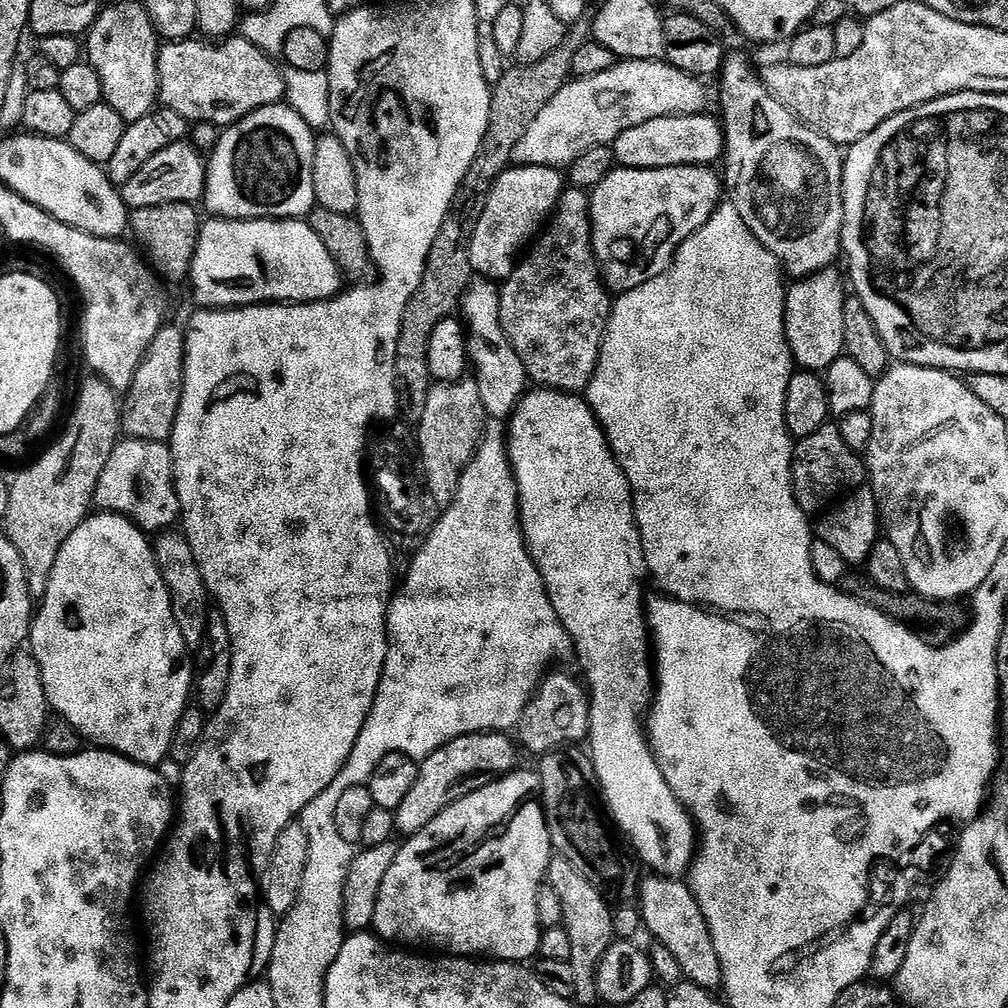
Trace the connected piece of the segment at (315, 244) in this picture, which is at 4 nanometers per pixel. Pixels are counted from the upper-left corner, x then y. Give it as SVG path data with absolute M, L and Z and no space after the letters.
M208 218L200 225L197 250L194 254L190 275L192 292L201 309L246 308L254 304L287 302L312 304L316 300L331 300L342 291L342 273L330 258L322 238L314 234L312 227L303 219L294 220L225 220Z

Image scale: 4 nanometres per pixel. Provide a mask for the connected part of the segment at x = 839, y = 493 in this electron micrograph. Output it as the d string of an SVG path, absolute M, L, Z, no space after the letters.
M835 423L824 424L814 434L796 440L792 450L792 487L796 489L796 501L804 512L820 514L833 507L841 498L866 484L866 460L861 453L850 450Z

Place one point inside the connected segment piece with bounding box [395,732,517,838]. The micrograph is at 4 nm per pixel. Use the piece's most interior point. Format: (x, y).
(457, 768)

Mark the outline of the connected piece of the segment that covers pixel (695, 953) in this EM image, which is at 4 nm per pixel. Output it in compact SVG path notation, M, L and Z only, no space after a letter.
M655 874L641 879L638 889L638 911L640 919L646 932L649 932L655 943L666 946L674 958L678 958L678 966L682 966L685 977L691 983L697 984L700 988L716 990L724 983L722 978L722 966L718 962L718 954L714 951L714 938L710 938L710 926L706 926L706 918L694 898L691 887L683 879L657 876Z

